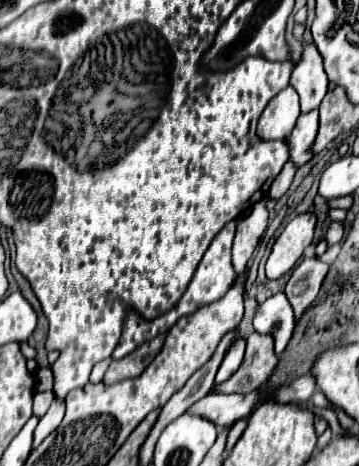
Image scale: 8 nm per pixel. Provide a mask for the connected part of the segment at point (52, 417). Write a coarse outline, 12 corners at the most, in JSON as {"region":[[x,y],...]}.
{"region":[[60,399],[48,409],[34,431],[36,449],[60,425],[64,403]]}

